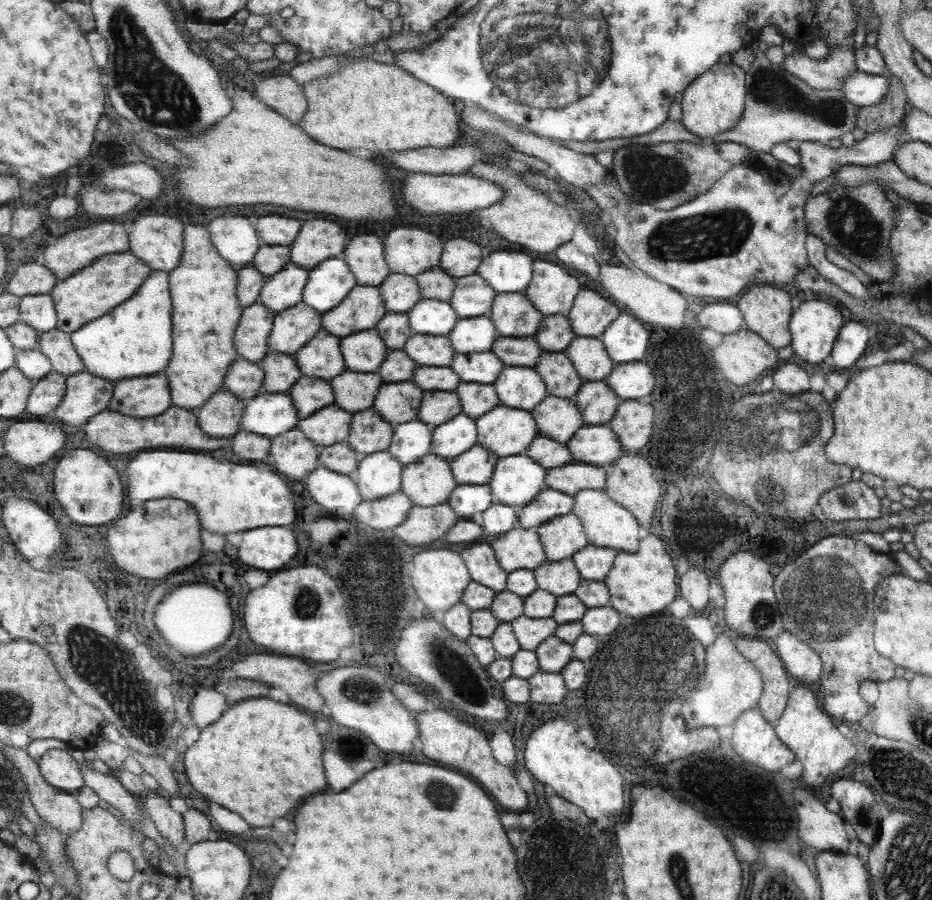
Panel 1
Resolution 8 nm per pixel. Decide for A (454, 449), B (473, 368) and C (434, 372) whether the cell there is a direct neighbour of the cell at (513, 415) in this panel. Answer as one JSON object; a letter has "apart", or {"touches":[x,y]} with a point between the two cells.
{"A":{"touches":[477,431]},"B":"apart","C":"apart"}

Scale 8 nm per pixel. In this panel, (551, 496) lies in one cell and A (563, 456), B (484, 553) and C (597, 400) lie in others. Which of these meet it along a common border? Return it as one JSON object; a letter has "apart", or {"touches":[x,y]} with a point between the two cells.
{"A":"apart","B":"apart","C":"apart"}

